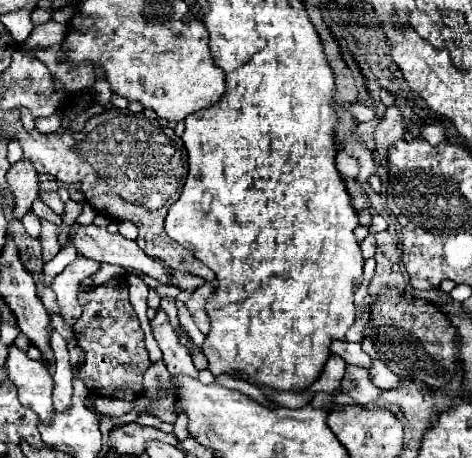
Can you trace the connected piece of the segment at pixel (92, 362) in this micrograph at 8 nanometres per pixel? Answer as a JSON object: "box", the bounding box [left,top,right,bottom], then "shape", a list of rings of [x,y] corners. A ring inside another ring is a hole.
{"box":[74,280,152,400],"shape":[[[111,280],[82,290],[78,296],[82,316],[74,324],[74,336],[84,352],[84,362],[78,366],[78,378],[98,396],[136,400],[136,396],[144,392],[144,370],[150,368],[152,362],[144,348],[144,332],[127,297],[128,284],[124,282]]]}

